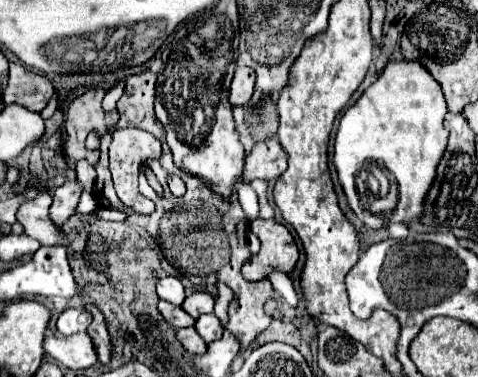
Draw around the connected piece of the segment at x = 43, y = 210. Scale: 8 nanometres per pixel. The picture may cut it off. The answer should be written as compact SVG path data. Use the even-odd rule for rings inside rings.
M29 175L29 179L25 179L21 183L21 195L25 195L25 191L35 189L37 195L33 199L27 199L19 211L17 211L17 221L23 225L25 233L29 237L35 237L41 245L53 245L53 243L63 243L65 245L65 237L63 233L53 227L51 219L49 219L49 205L51 205L51 195L47 193L47 183L43 179L37 179L33 175Z

